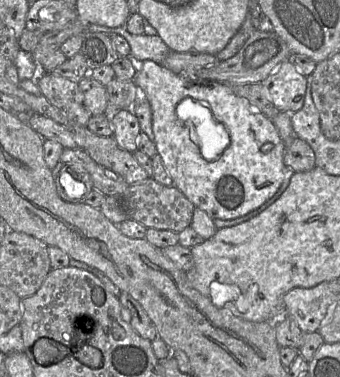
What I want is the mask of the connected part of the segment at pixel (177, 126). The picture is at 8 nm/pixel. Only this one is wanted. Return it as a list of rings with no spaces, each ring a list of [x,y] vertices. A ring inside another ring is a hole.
[[[152,60],[137,63],[137,72],[133,81],[142,89],[144,96],[150,103],[157,153],[162,157],[174,186],[195,207],[205,211],[212,219],[231,220],[257,209],[275,195],[284,179],[285,144],[272,119],[255,110],[246,99],[237,96],[227,84],[212,80],[189,79],[184,75],[173,73]],[[188,98],[196,102],[205,102],[231,138],[229,147],[214,162],[210,163],[211,153],[209,153],[209,150],[202,148],[201,151],[198,149],[198,146],[192,140],[192,133],[188,123],[186,123],[186,118],[184,118],[186,117],[185,113],[182,109],[179,111],[181,103]]]

